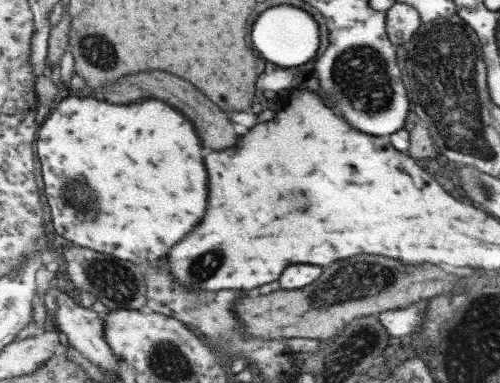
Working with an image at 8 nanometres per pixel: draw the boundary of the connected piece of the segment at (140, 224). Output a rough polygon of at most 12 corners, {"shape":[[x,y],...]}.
{"shape":[[71,93],[38,144],[55,231],[135,263],[205,218],[167,102]]}

